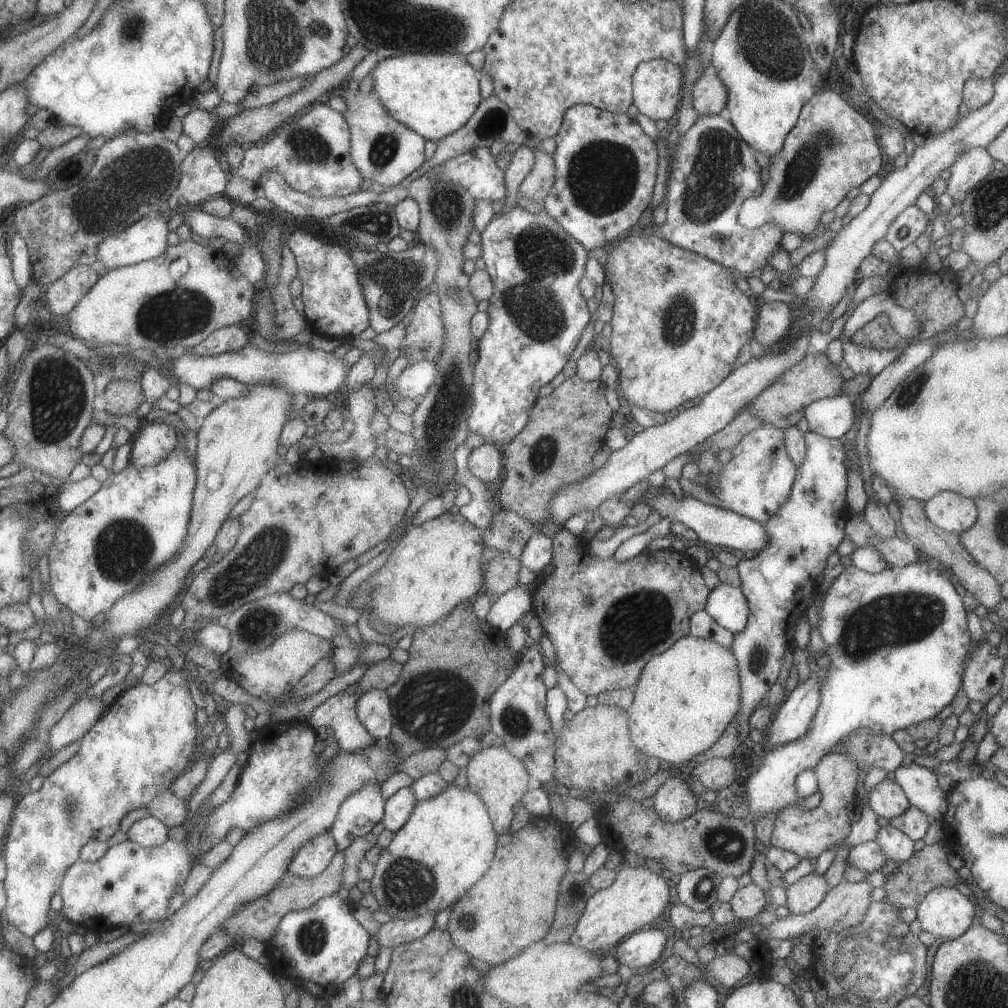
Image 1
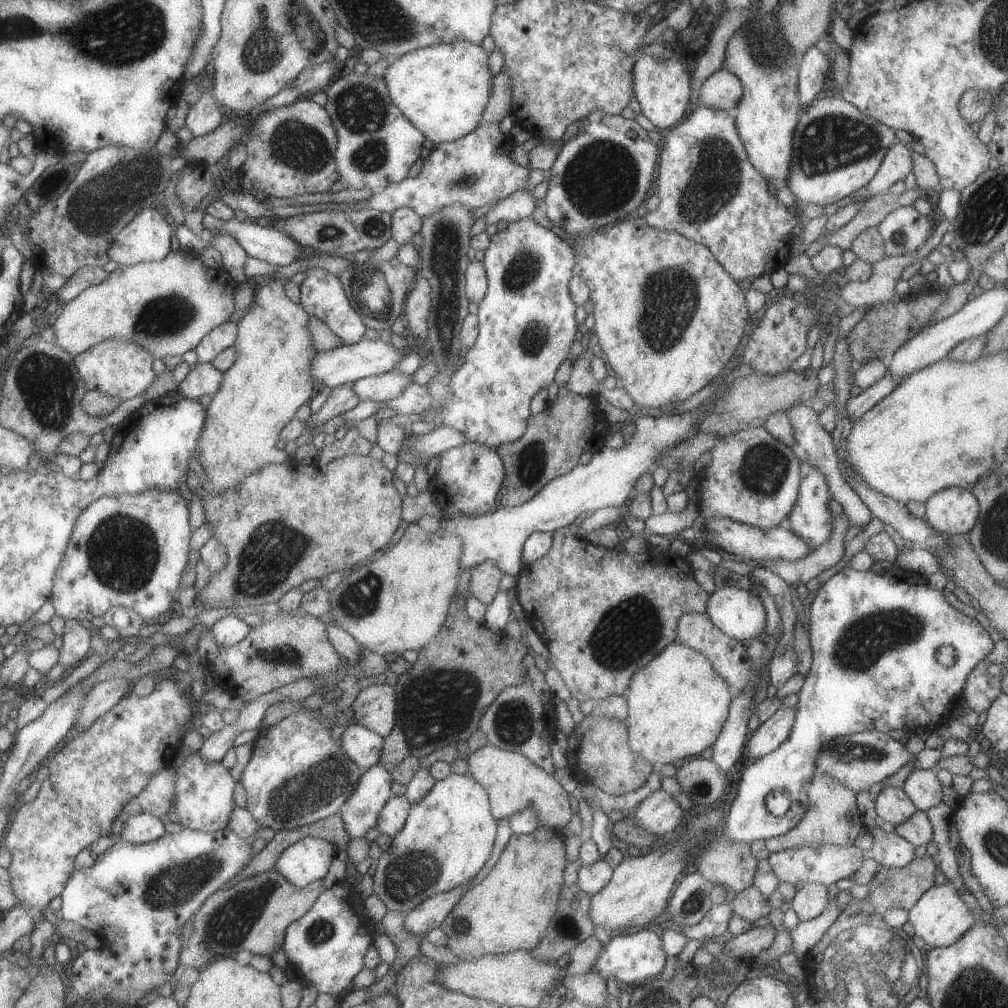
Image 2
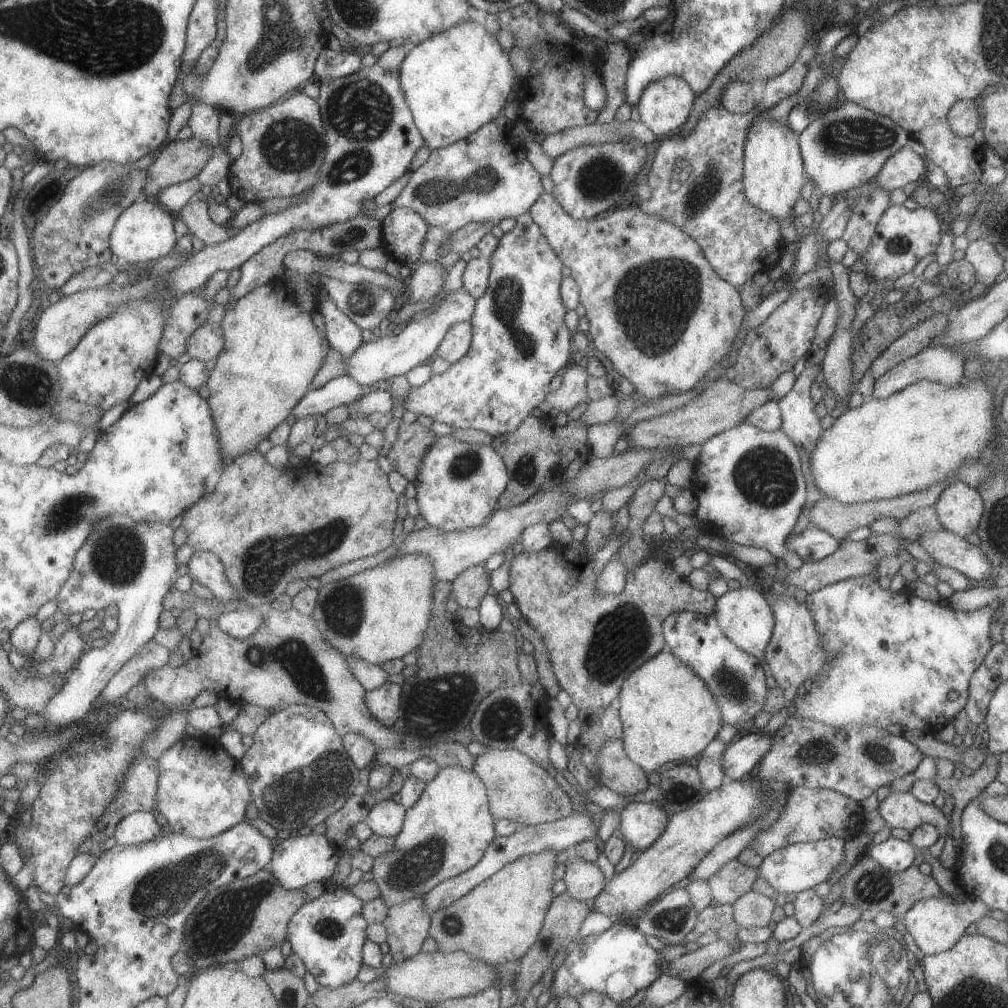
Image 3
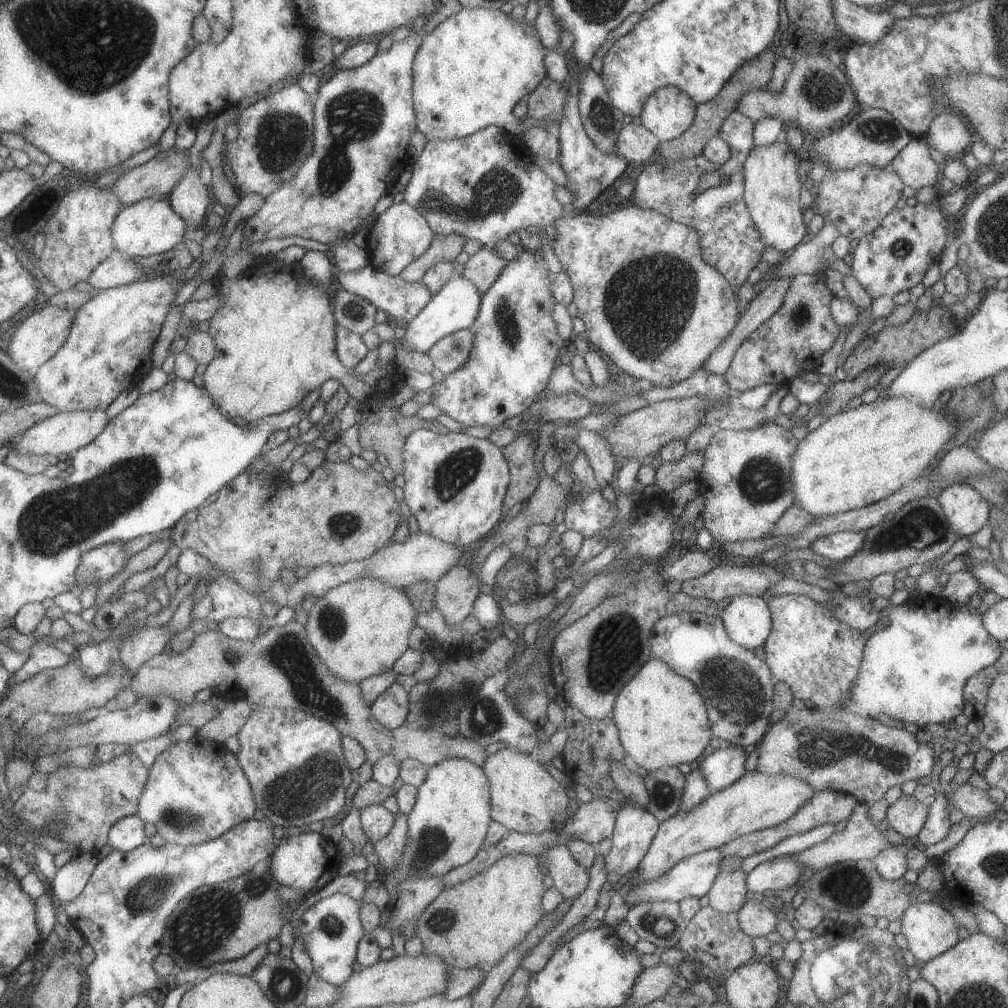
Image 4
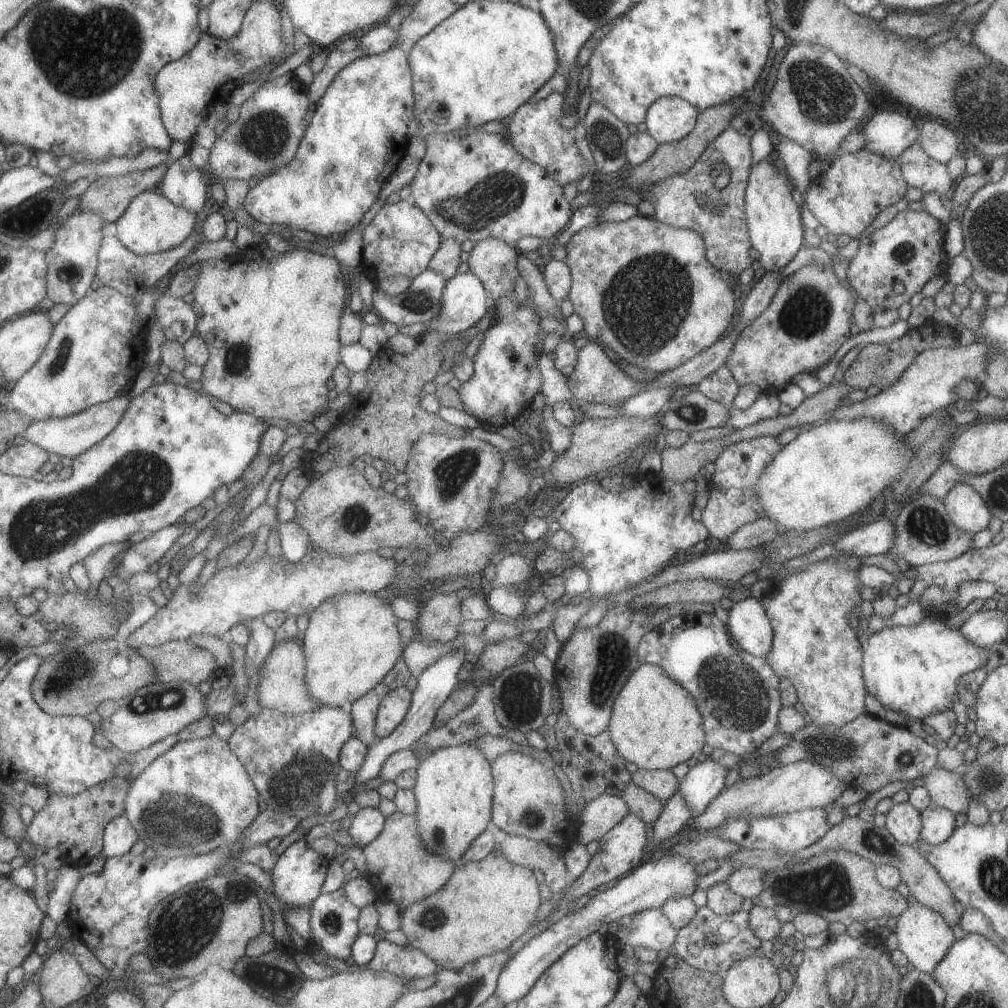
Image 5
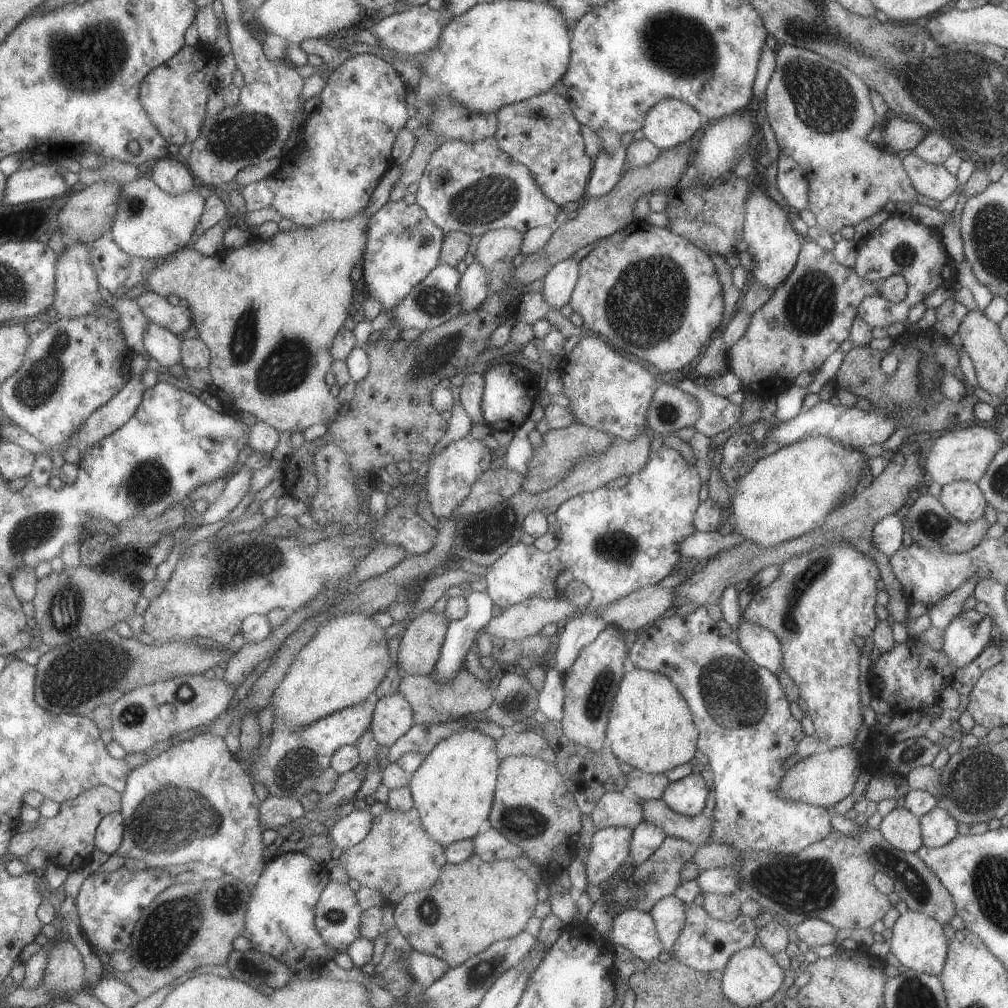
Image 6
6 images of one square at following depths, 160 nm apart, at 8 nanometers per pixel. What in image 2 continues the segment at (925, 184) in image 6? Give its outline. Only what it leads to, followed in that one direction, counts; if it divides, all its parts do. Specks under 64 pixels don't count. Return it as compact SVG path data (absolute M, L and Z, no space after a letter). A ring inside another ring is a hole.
M900 141L891 143L885 151L879 170L859 193L859 200L863 201L874 194L887 191L897 180L903 180L904 176L911 171L912 160L909 145Z

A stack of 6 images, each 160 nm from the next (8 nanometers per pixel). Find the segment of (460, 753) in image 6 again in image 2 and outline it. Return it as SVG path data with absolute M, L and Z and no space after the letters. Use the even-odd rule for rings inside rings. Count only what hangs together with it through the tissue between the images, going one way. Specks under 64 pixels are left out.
M451 773L443 780L435 781L421 800L410 804L404 827L392 838L389 852L376 860L372 875L374 895L388 911L405 914L430 896L471 881L491 854L495 821L490 813L488 794L469 774L461 776Z

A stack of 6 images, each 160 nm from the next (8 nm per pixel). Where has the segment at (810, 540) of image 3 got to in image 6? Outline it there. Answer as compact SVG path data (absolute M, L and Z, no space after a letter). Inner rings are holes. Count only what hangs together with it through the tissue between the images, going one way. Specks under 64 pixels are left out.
M896 513L883 516L873 528L871 544L885 556L892 556L903 542L903 528Z

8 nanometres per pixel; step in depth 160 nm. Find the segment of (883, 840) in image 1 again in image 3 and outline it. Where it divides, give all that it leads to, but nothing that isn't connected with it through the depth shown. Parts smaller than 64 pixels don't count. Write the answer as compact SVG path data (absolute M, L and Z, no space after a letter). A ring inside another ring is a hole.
M888 837L885 841L873 845L867 855L877 864L891 872L901 872L911 866L917 852L909 841Z

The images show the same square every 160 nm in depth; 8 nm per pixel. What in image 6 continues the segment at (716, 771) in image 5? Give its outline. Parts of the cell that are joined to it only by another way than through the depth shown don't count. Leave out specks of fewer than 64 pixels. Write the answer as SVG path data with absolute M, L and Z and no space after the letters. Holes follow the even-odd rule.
M691 773L667 784L661 794L661 802L681 816L696 816L703 810L708 794L700 774Z

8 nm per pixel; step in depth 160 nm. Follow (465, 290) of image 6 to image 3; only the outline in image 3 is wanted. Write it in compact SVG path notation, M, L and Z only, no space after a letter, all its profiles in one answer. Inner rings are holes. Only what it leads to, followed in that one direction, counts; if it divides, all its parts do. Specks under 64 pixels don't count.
M459 290L447 294L446 299L431 313L421 319L406 322L403 330L397 335L382 334L370 341L362 343L352 355L342 358L346 374L361 386L373 385L377 380L404 375L418 364L435 357L435 352L446 330L454 323L469 321L474 309L474 298L465 291Z

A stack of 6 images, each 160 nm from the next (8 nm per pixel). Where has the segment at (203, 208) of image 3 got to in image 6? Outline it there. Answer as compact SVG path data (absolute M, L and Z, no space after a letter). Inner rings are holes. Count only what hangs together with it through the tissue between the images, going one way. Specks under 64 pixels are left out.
M169 155L155 160L150 180L172 196L198 187L198 181L186 169L186 166L183 166L181 162L177 162L174 157Z

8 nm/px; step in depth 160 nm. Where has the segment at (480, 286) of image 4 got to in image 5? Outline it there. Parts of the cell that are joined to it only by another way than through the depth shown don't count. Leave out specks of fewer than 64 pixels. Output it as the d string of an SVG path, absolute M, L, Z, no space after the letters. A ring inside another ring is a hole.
M492 237L478 241L469 252L468 271L479 278L490 302L513 294L515 281L520 276L518 255L514 246Z

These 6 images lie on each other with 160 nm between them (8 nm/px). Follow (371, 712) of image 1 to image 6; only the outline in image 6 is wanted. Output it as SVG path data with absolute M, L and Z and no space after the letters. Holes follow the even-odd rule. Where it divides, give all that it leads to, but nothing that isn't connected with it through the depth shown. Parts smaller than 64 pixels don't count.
M398 691L373 701L370 726L373 740L377 746L389 748L414 725L411 708Z

